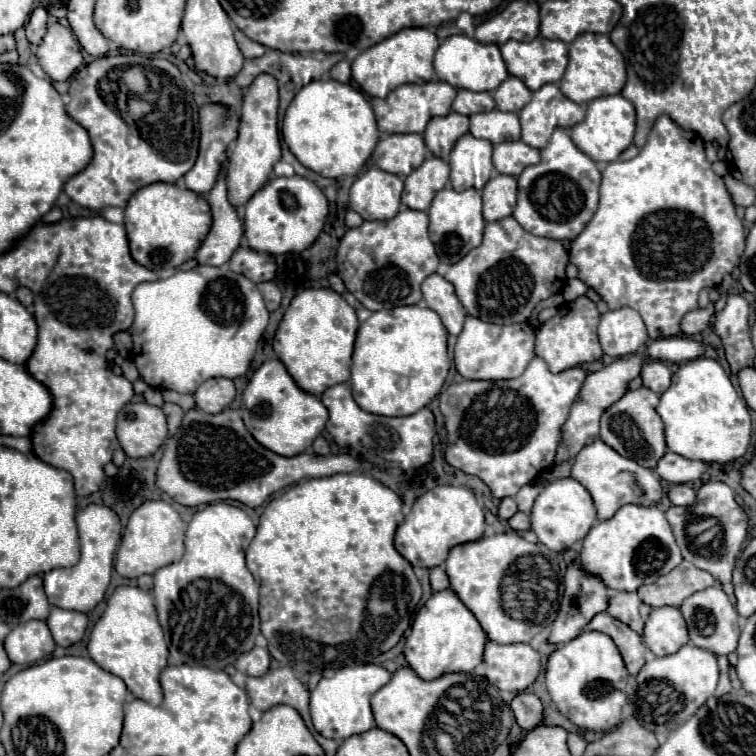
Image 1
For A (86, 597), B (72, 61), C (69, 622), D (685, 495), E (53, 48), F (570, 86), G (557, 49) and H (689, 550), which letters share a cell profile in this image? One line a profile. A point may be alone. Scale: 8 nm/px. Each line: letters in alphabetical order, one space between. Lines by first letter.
A
B E
C
D
F
G
H

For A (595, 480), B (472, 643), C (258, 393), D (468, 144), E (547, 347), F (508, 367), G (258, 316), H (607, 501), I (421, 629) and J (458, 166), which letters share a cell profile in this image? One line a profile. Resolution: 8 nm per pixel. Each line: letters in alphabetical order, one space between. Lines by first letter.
A H
B I
C
D J
E
F
G

